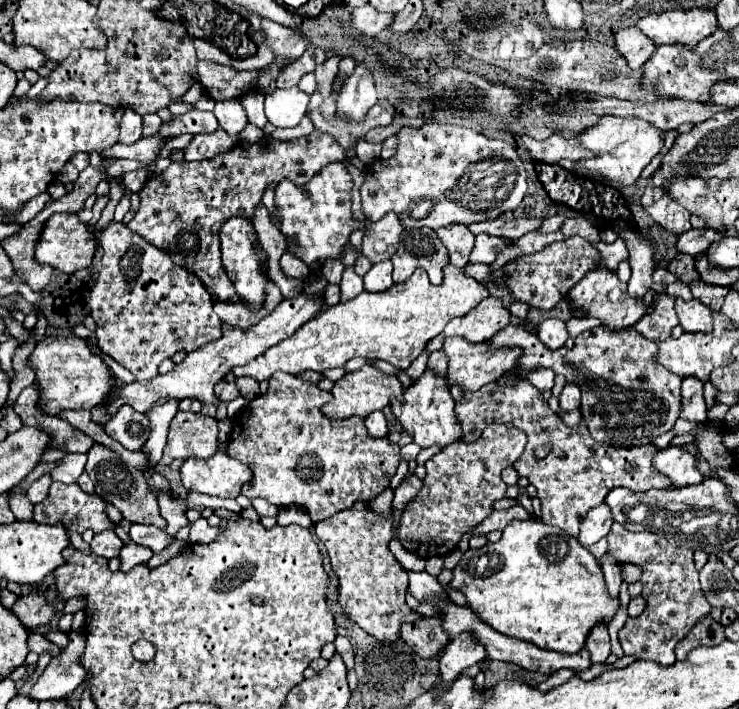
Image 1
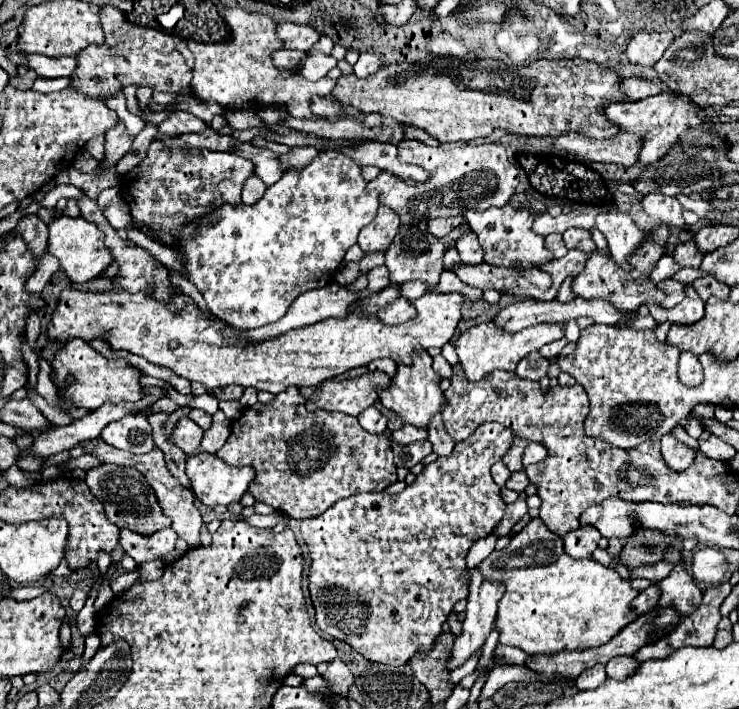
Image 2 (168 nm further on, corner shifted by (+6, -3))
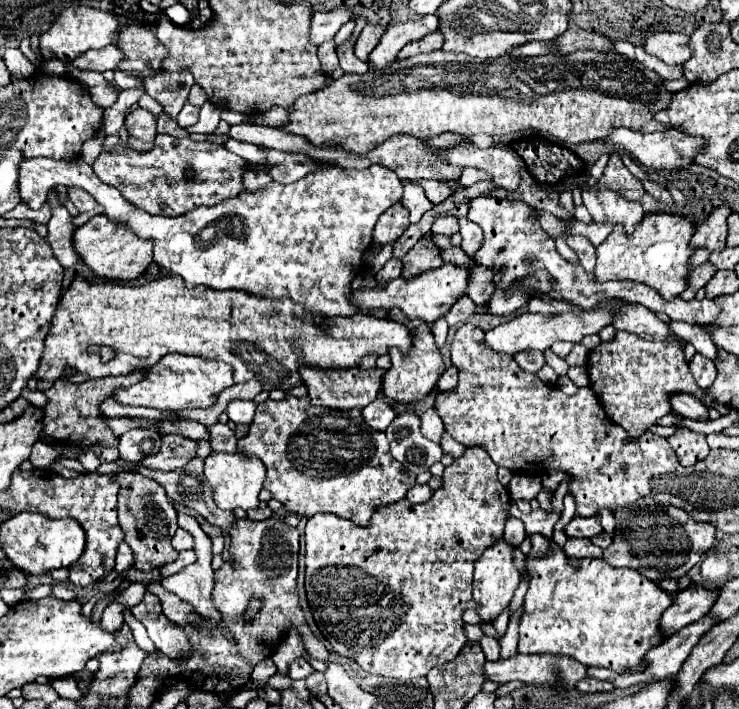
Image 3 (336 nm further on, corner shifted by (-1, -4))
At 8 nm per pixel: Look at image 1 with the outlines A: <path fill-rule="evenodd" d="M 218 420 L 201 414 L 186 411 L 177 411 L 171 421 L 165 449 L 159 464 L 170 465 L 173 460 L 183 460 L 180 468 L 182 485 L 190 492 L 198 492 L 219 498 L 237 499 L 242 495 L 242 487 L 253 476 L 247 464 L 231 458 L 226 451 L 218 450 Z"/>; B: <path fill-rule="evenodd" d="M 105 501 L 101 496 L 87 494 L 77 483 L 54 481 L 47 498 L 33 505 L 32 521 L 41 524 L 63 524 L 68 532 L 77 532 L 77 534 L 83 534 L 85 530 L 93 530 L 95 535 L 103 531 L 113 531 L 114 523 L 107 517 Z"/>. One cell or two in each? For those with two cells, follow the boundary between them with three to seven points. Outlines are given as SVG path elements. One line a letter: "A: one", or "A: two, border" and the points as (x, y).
A: two, border (218, 451), (215, 451), (205, 459), (192, 456), (183, 460)
B: one

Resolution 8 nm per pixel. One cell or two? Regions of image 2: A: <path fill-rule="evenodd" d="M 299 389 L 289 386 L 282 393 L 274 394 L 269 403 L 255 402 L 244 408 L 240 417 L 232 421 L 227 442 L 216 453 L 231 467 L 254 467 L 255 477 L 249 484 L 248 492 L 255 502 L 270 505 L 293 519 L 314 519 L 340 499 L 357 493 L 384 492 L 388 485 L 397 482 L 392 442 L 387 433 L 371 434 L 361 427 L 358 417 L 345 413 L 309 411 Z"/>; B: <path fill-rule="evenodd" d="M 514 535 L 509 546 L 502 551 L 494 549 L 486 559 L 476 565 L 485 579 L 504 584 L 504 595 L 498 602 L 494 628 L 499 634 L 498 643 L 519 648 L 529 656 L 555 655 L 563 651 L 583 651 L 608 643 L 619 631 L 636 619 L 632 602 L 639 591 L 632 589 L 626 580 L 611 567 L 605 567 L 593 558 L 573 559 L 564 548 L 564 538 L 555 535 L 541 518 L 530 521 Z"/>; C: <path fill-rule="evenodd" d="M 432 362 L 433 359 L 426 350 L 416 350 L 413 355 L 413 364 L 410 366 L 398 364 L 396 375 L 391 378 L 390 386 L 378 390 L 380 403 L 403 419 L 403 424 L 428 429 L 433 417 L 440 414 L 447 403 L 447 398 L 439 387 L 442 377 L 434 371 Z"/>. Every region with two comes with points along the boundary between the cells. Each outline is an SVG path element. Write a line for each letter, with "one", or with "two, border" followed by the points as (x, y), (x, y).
A: one
B: one
C: one

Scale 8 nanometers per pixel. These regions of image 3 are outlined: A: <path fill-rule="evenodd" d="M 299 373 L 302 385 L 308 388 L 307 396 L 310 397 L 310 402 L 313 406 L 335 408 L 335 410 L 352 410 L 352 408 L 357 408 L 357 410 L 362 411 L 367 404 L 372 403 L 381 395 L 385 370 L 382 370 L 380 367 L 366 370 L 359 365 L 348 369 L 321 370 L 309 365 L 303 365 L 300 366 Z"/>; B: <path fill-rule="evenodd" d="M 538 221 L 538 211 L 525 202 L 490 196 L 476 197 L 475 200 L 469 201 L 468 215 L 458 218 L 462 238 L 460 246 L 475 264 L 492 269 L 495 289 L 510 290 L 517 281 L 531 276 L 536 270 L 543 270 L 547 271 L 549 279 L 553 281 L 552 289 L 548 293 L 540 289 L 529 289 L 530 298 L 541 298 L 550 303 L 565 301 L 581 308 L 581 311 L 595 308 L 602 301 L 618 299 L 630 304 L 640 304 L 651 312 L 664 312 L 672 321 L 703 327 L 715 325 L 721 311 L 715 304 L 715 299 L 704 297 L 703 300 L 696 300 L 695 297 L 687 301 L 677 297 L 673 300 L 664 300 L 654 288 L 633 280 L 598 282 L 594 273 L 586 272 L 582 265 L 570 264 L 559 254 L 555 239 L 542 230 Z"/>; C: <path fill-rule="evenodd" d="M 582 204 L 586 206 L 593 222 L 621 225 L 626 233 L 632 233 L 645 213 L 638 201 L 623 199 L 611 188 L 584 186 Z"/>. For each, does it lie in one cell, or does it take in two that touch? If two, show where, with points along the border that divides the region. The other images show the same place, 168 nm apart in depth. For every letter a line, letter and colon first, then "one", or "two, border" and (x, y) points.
A: one
B: two, border (466, 217), (480, 225), (483, 236), (479, 247), (469, 255)
C: one

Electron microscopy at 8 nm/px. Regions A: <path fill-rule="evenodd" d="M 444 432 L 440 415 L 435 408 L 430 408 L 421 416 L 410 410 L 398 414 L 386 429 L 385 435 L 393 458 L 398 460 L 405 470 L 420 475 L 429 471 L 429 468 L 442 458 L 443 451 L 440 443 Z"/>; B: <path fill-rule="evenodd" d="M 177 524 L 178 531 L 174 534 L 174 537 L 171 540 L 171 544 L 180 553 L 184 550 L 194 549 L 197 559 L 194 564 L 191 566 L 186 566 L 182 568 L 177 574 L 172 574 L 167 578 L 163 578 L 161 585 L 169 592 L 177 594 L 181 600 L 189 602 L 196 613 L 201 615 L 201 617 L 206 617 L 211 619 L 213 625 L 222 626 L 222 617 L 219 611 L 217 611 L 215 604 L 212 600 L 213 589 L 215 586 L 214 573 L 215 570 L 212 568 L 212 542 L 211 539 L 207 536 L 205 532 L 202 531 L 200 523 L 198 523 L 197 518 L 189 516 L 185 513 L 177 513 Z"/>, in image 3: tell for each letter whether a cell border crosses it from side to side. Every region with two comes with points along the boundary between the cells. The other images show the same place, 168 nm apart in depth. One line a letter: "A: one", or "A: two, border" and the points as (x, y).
A: two, border (421, 416), (420, 431), (430, 440), (439, 443)
B: two, border (178, 527), (185, 529), (192, 537), (193, 548)

